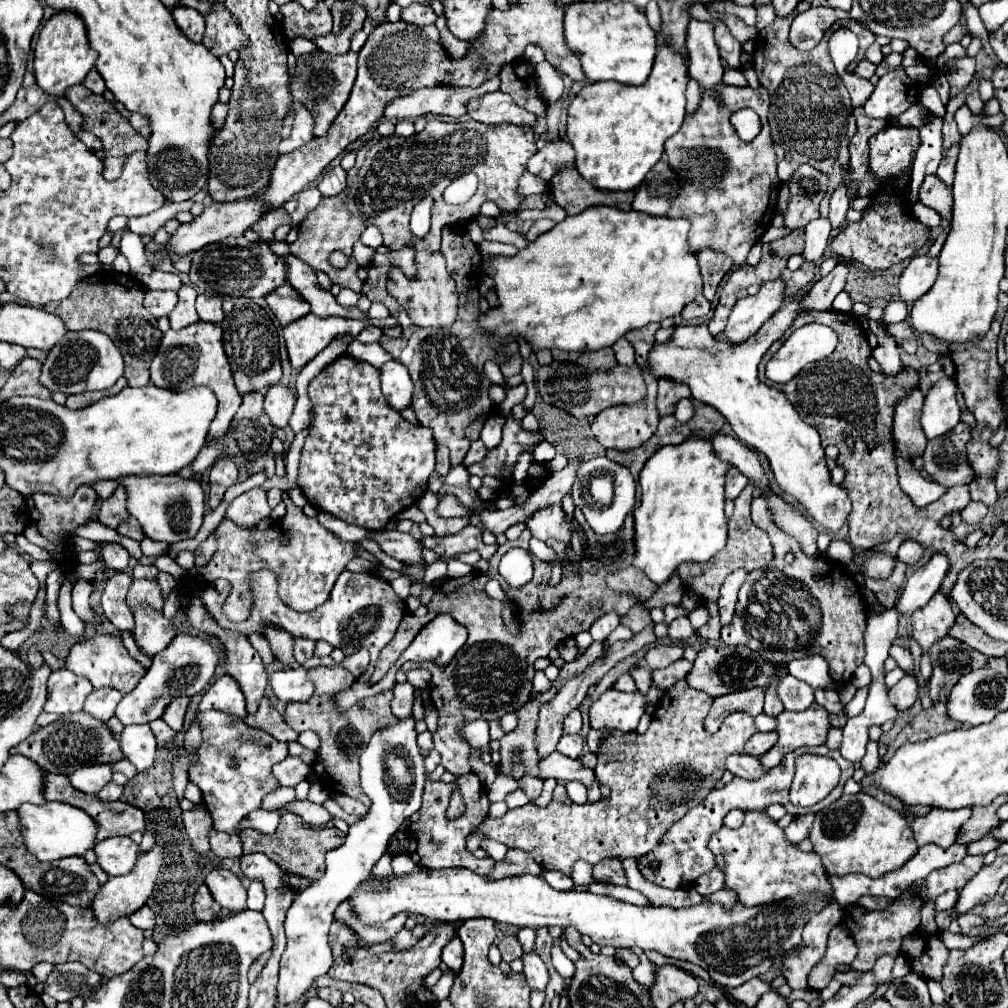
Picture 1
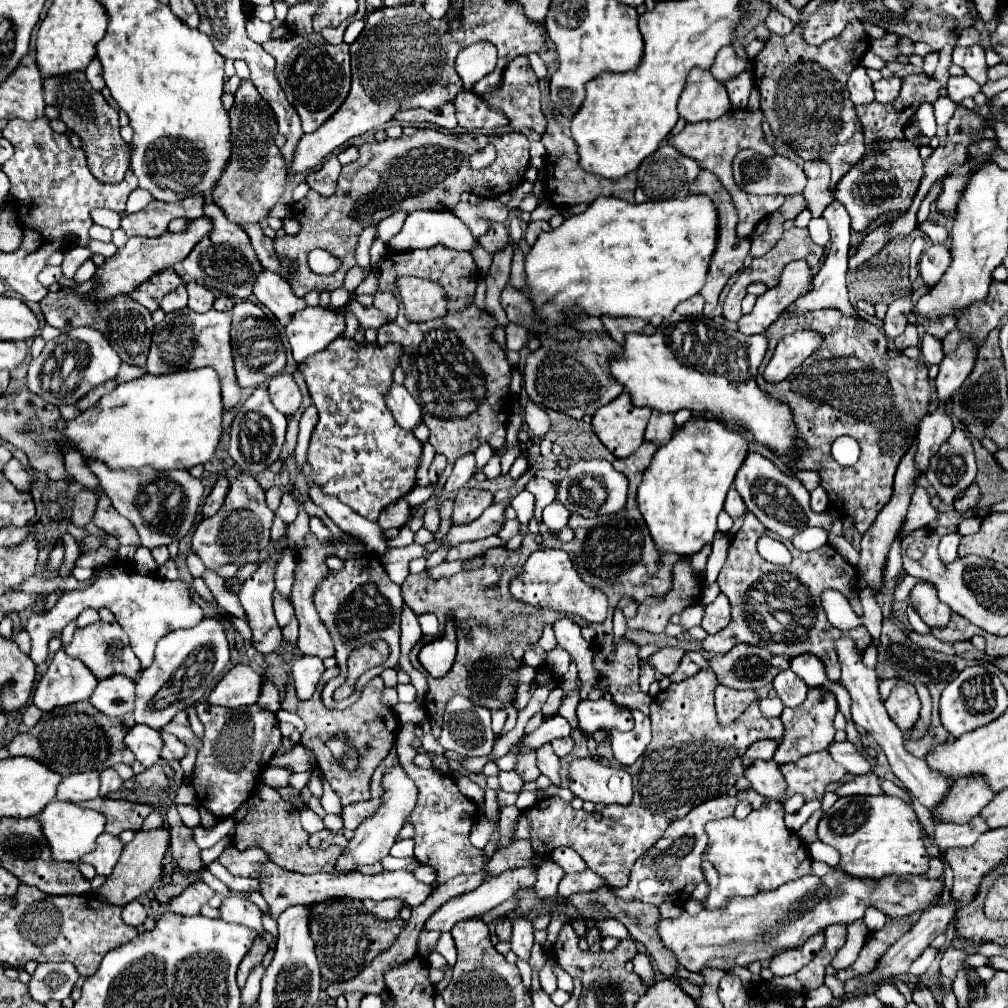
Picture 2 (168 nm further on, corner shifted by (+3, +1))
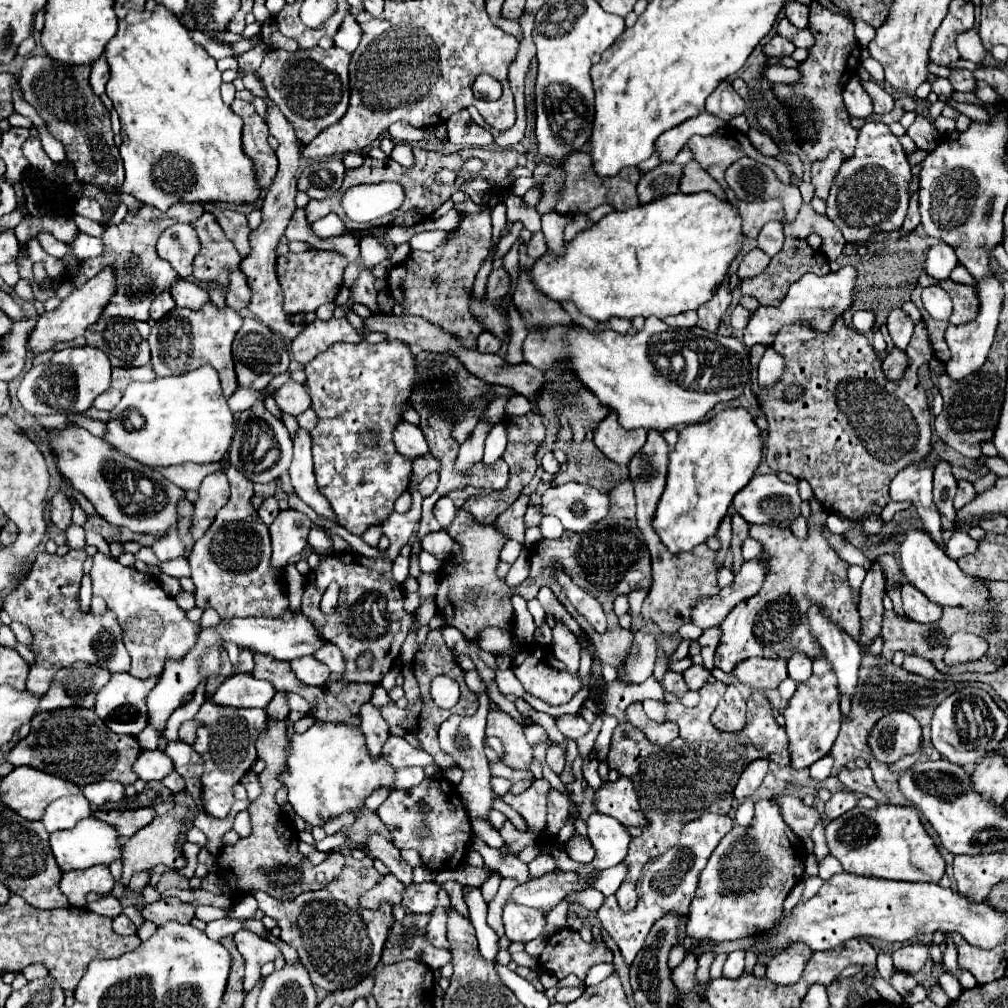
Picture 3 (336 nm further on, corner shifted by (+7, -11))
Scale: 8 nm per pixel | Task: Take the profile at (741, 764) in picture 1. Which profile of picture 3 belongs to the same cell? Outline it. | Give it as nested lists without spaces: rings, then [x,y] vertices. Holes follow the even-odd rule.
[[[779,796],[777,802],[781,806],[781,814],[783,814],[785,822],[801,838],[803,836],[809,836],[813,832],[815,824],[823,818],[823,814],[817,808],[805,806],[801,798],[795,798],[795,796]]]

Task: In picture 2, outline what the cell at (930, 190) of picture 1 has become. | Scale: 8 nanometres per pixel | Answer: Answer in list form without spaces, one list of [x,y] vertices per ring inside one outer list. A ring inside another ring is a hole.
[[[909,140],[893,142],[881,152],[865,152],[863,160],[857,162],[837,184],[835,200],[839,200],[847,208],[851,216],[851,228],[863,232],[869,224],[879,222],[877,216],[883,212],[891,212],[893,216],[897,216],[899,212],[907,212],[917,194],[921,178],[923,160],[919,156],[919,148]]]

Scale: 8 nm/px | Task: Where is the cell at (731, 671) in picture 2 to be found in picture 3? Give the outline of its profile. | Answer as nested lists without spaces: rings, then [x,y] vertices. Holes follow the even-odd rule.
[[[749,658],[739,664],[731,676],[735,676],[743,686],[765,690],[777,688],[787,678],[787,660],[785,658]]]

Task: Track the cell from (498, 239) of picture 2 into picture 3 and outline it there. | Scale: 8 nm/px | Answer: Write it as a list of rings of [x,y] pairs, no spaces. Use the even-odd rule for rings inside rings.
[[[421,232],[421,234],[415,234],[409,244],[411,248],[415,250],[433,250],[439,242],[443,242],[447,236],[447,232]]]

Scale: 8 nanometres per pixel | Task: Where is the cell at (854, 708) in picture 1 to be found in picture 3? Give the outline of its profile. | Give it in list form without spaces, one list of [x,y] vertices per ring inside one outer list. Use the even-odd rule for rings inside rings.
[[[825,756],[825,758],[817,760],[817,762],[809,768],[809,774],[811,774],[811,778],[813,778],[813,780],[825,780],[825,778],[829,776],[831,768],[833,768],[831,756]]]

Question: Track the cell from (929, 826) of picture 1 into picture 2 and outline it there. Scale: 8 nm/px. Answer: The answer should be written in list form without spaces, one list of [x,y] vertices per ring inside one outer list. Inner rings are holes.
[[[979,776],[975,778],[959,778],[951,786],[949,794],[935,808],[933,820],[945,820],[953,824],[967,824],[973,816],[981,812],[985,804],[995,796],[995,792],[987,786],[987,782]]]

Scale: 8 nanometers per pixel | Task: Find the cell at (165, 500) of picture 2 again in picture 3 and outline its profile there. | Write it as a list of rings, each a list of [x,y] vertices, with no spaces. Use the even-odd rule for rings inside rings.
[[[67,426],[65,430],[51,430],[45,436],[49,444],[49,454],[53,456],[57,472],[71,482],[71,486],[81,492],[93,506],[97,516],[107,520],[113,526],[127,526],[133,532],[151,534],[155,540],[163,540],[169,534],[169,528],[177,524],[177,500],[183,496],[183,490],[161,474],[143,464],[135,464],[123,452],[115,452],[107,440],[89,434],[85,428]],[[139,480],[153,482],[153,494],[141,494],[137,488]]]

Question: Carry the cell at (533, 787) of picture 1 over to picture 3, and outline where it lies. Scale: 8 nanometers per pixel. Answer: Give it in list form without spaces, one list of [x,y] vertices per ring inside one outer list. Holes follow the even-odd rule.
[[[491,710],[487,716],[487,736],[497,736],[505,744],[505,758],[503,764],[515,770],[527,770],[533,752],[529,742],[525,740],[523,728],[503,710]]]

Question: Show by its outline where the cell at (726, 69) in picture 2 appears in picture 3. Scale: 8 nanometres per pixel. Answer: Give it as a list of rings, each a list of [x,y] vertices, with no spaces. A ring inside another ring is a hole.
[[[723,80],[719,84],[719,88],[707,98],[707,106],[705,106],[707,112],[711,112],[713,116],[721,118],[723,122],[729,122],[731,118],[739,116],[745,112],[745,102],[743,98],[733,90],[731,82]]]

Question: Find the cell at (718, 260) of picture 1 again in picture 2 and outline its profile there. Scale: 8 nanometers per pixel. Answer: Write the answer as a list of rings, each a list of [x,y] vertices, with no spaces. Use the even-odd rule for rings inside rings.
[[[701,170],[699,178],[691,184],[691,190],[689,190],[689,192],[691,192],[691,194],[705,194],[705,196],[709,196],[711,202],[717,206],[715,210],[717,210],[717,216],[719,216],[717,248],[715,248],[715,256],[711,256],[711,268],[709,268],[709,272],[707,272],[707,282],[705,282],[705,286],[703,286],[703,290],[701,290],[701,296],[705,298],[705,314],[711,316],[713,308],[717,306],[717,298],[719,298],[723,286],[727,284],[727,280],[729,280],[735,272],[739,272],[739,270],[743,268],[743,260],[745,260],[745,256],[749,254],[749,244],[751,244],[751,242],[749,242],[749,240],[737,240],[737,236],[735,236],[737,212],[735,212],[735,208],[733,208],[733,202],[731,202],[731,198],[729,198],[729,194],[725,192],[725,188],[719,184],[719,180],[717,180],[711,172]]]

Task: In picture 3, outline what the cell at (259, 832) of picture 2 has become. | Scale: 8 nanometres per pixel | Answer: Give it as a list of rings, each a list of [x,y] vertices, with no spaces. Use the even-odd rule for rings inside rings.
[[[267,718],[265,734],[259,736],[259,740],[255,744],[257,744],[259,758],[265,762],[265,770],[259,774],[259,784],[261,784],[263,792],[253,804],[249,804],[251,834],[247,838],[239,838],[231,846],[223,846],[221,854],[217,856],[217,872],[225,880],[229,894],[215,896],[215,894],[203,892],[203,890],[171,888],[171,890],[165,890],[163,896],[175,896],[175,898],[179,898],[183,902],[191,902],[195,906],[205,904],[205,906],[215,906],[215,908],[227,910],[227,908],[231,908],[231,900],[235,900],[241,894],[263,890],[277,900],[291,900],[291,898],[299,896],[301,892],[325,888],[329,882],[333,882],[341,874],[341,870],[345,866],[345,858],[341,852],[331,852],[321,864],[313,864],[309,858],[305,858],[297,850],[297,844],[299,844],[297,830],[291,820],[283,818],[279,806],[275,804],[275,792],[281,788],[281,782],[275,776],[283,770],[283,764],[285,764],[283,758],[287,756],[287,724],[281,720]]]

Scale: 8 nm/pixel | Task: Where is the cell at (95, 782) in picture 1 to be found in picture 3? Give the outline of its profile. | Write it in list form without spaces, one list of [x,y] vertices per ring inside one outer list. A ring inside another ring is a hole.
[[[83,794],[63,796],[59,800],[53,800],[47,806],[41,822],[45,830],[51,834],[57,830],[71,830],[81,818],[87,818],[87,816],[91,816],[91,806]]]

